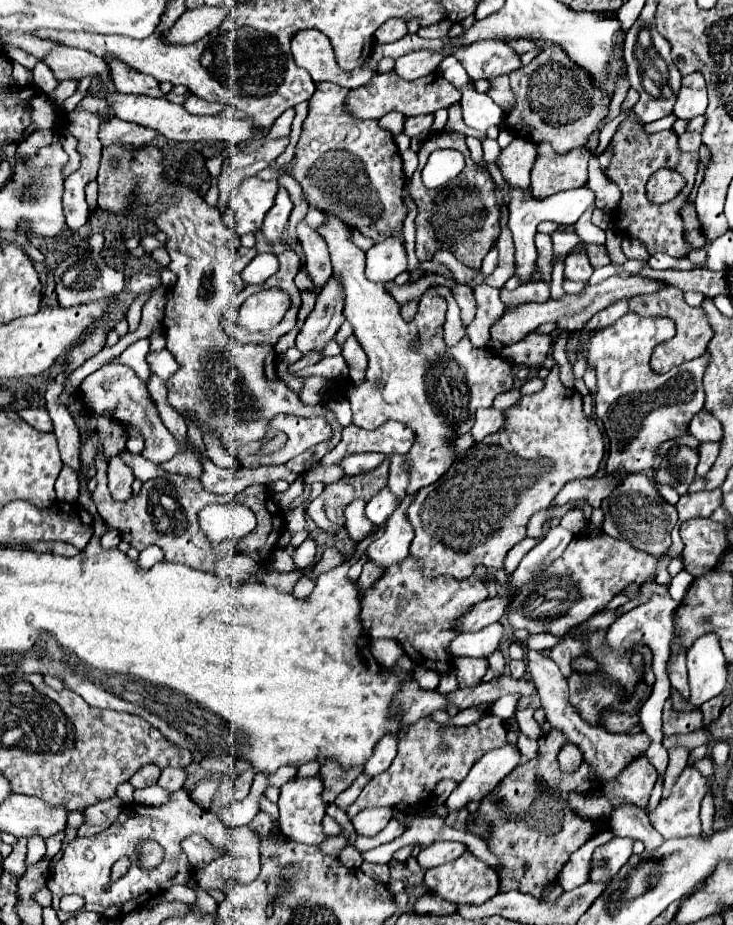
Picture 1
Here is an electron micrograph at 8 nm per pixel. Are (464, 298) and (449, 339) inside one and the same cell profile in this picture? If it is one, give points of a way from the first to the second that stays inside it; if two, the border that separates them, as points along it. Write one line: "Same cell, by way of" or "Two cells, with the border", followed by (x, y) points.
Two cells, with the border (452, 290), (452, 295), (456, 299), (456, 303), (458, 303), (461, 311), (463, 328), (465, 328)

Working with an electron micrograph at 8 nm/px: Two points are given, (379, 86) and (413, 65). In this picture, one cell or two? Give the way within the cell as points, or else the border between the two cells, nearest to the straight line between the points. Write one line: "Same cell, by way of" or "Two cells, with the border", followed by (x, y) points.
Two cells, with the border (393, 72), (394, 75), (397, 75), (400, 79), (405, 79), (406, 81), (415, 81), (416, 79), (425, 76), (430, 76), (431, 74), (437, 72)

